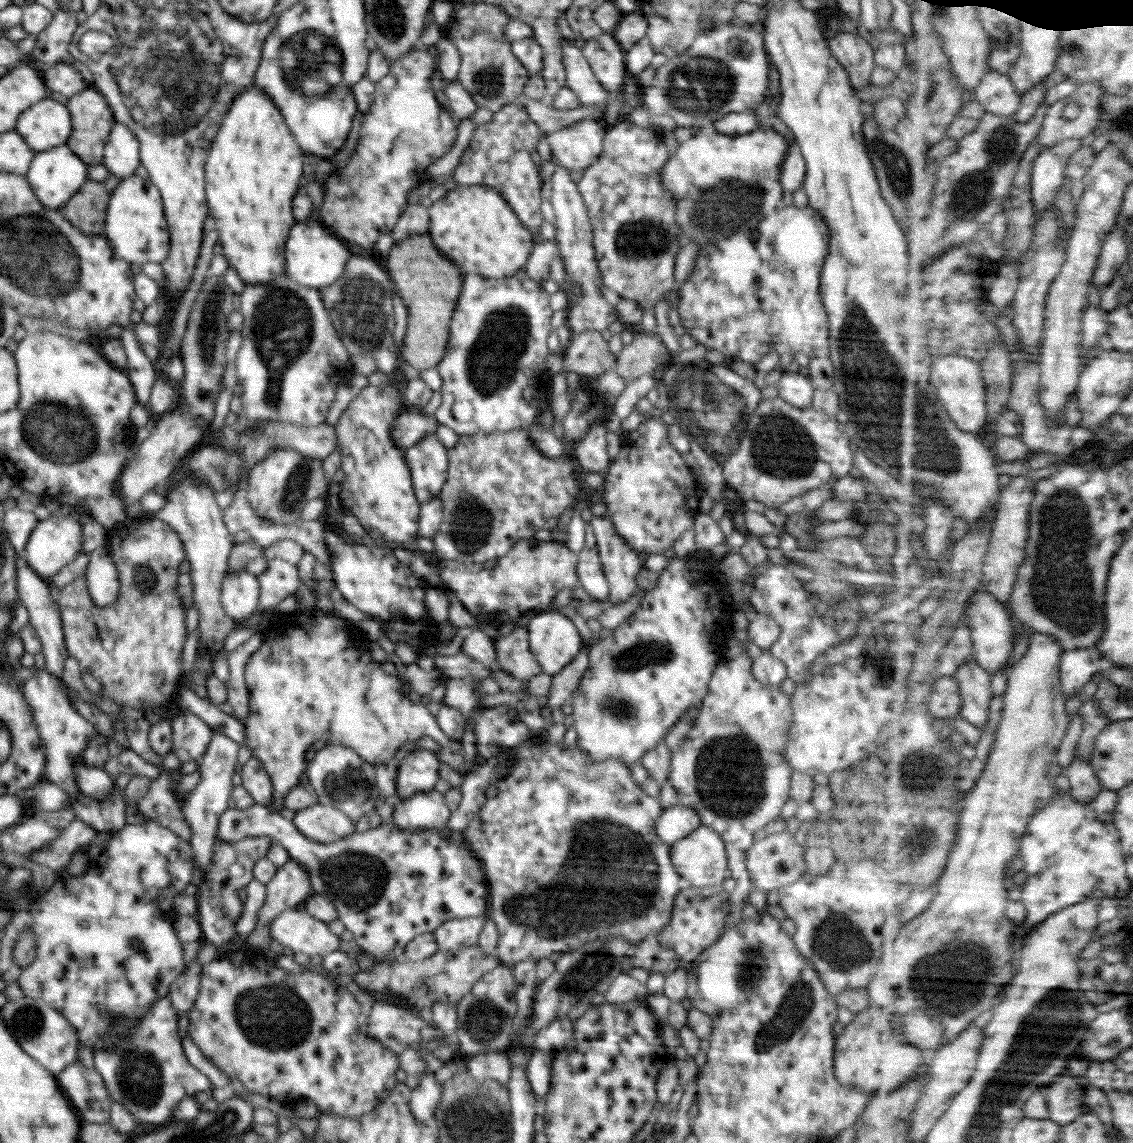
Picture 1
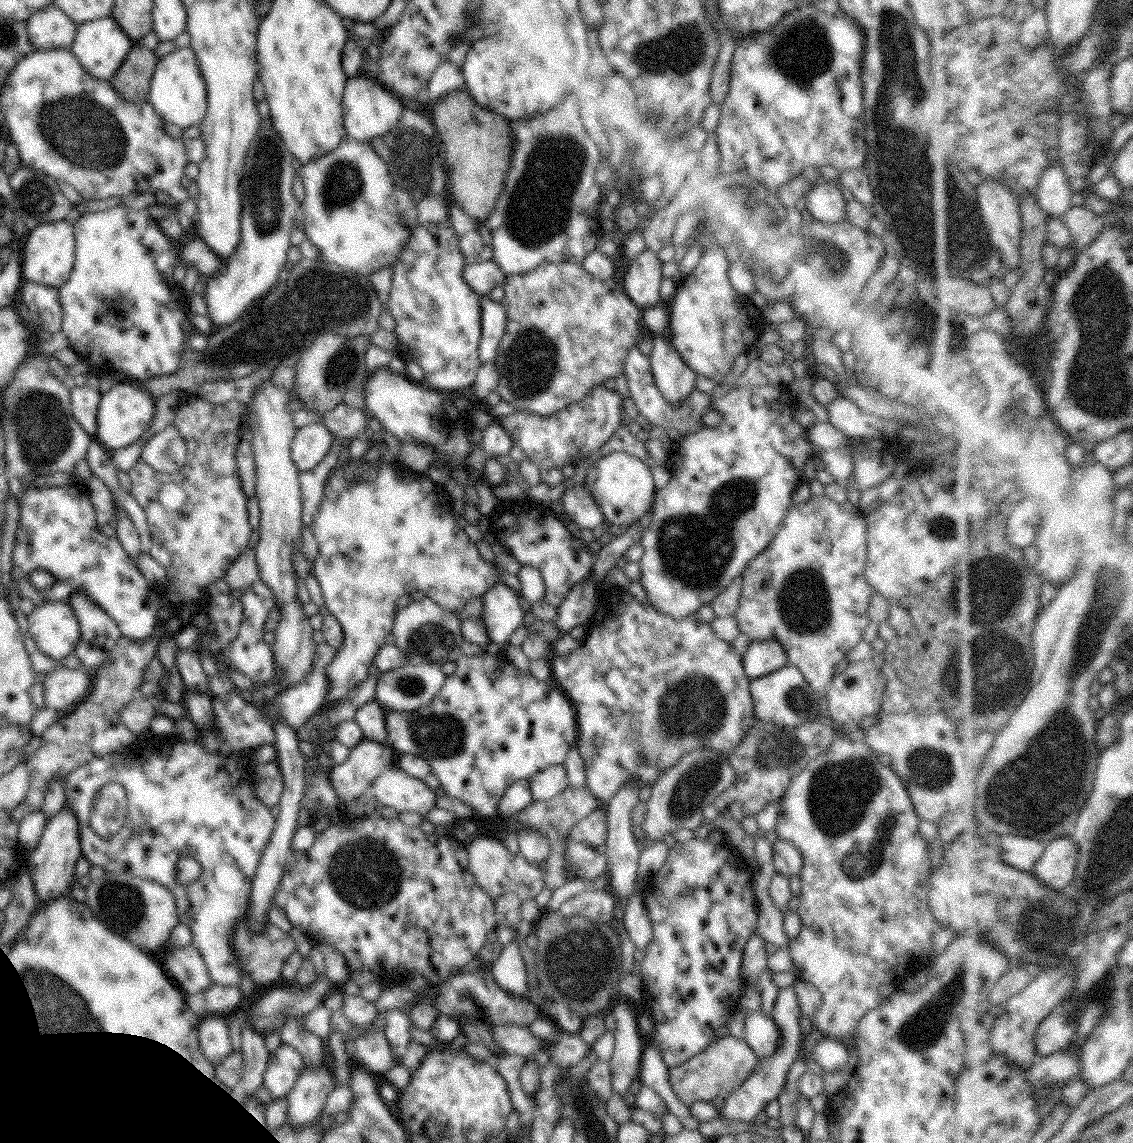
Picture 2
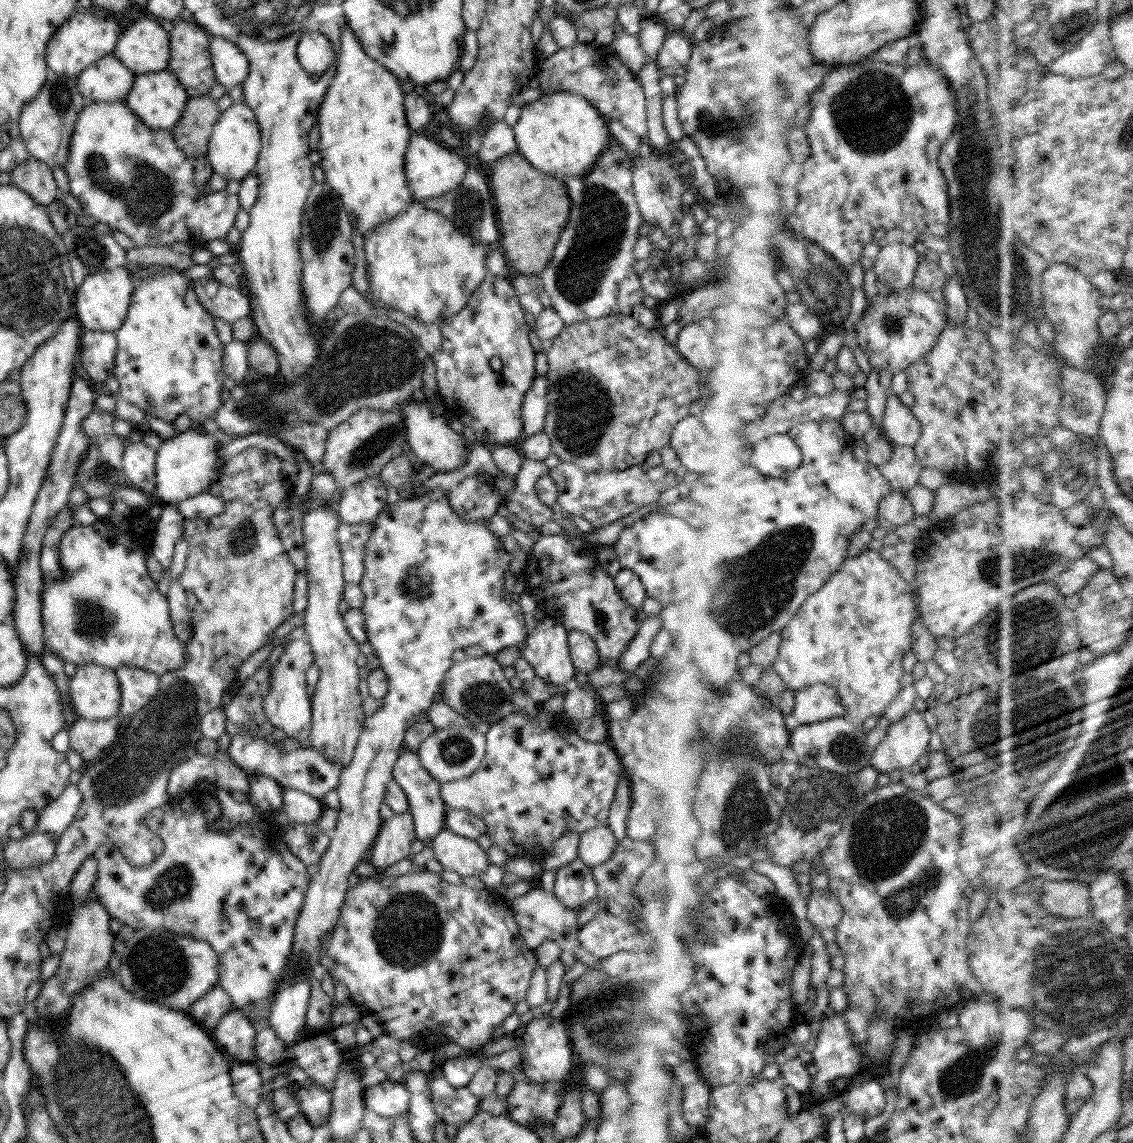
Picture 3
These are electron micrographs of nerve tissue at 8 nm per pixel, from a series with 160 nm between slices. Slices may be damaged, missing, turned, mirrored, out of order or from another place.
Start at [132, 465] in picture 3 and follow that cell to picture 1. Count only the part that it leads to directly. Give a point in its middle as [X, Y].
[19, 524]

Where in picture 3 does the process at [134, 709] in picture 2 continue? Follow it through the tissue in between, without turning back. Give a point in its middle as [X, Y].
[220, 770]

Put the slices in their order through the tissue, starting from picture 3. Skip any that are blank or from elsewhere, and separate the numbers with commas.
3, 2, 1

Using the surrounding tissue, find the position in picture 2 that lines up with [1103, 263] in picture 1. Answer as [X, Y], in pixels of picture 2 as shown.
[1126, 58]

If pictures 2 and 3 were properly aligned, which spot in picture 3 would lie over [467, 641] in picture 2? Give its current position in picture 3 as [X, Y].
[505, 699]

